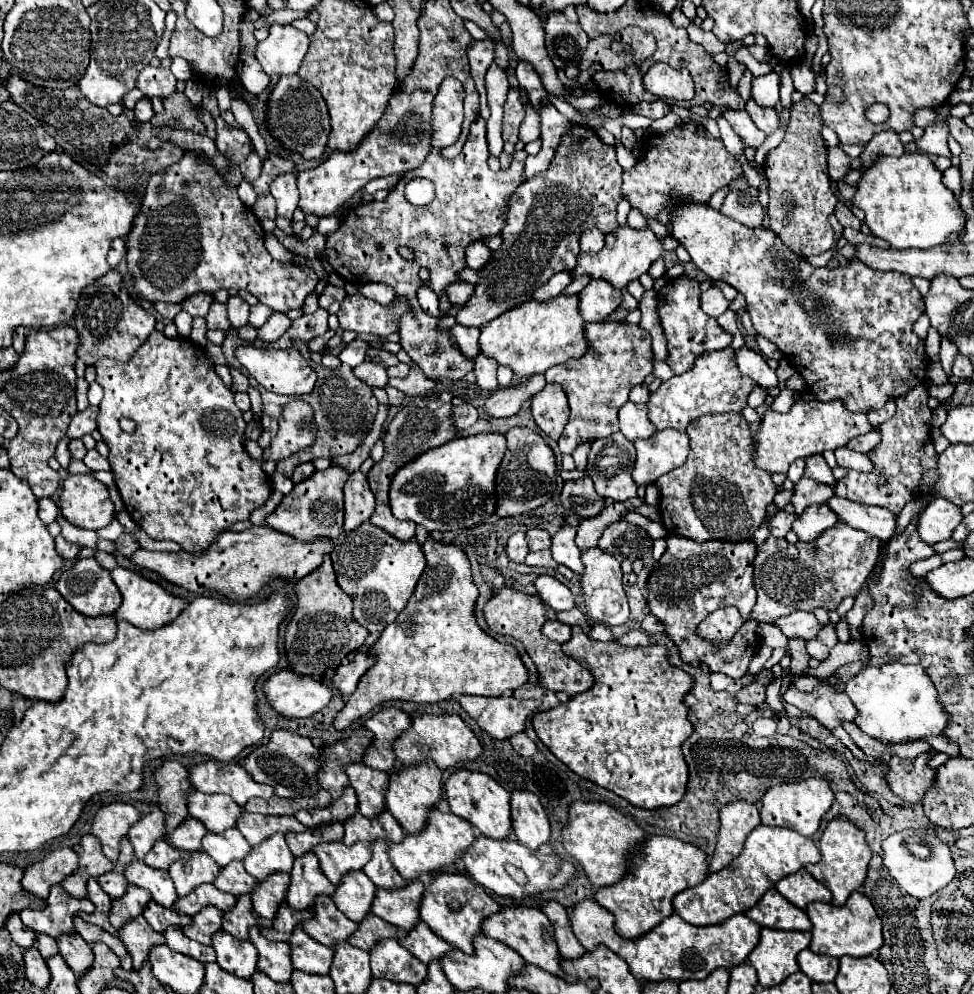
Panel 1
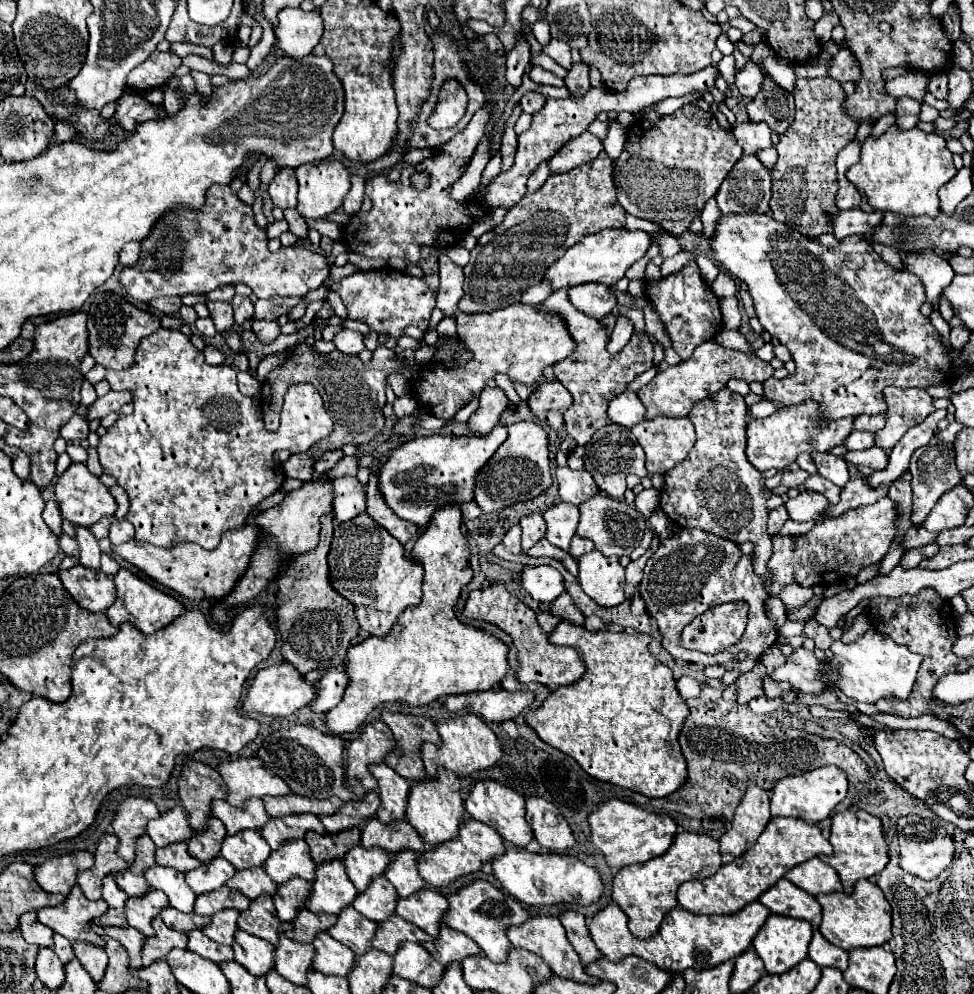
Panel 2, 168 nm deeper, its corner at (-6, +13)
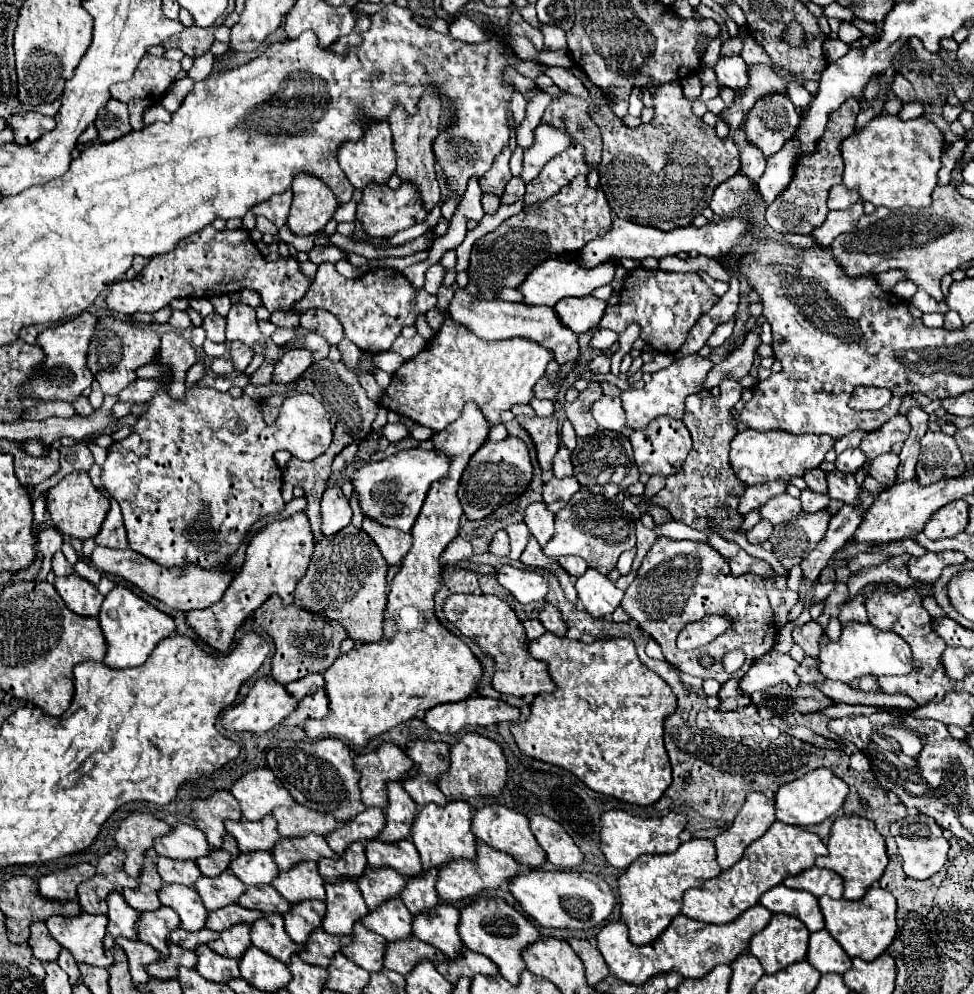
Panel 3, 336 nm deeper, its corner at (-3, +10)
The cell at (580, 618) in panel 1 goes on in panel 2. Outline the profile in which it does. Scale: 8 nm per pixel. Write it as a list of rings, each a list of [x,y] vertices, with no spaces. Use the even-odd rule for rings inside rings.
[[[564,592],[562,596],[558,596],[552,604],[550,604],[550,612],[554,614],[554,616],[560,616],[562,620],[572,620],[574,624],[584,624],[584,614],[574,606],[574,602],[572,602],[572,598],[570,598],[570,594],[568,592]]]

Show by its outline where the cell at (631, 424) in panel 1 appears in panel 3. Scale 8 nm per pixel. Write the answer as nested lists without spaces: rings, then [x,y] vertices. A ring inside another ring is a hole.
[[[601,397],[599,401],[595,401],[591,405],[591,413],[593,419],[597,421],[597,425],[601,429],[613,429],[613,431],[621,431],[625,427],[625,411],[621,407],[621,399],[615,397]]]

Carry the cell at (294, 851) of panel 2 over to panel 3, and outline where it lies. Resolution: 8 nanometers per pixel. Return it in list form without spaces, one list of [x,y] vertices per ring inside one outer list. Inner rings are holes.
[[[299,863],[289,873],[281,873],[273,887],[291,903],[301,903],[305,899],[325,901],[325,881],[317,871],[317,863]]]

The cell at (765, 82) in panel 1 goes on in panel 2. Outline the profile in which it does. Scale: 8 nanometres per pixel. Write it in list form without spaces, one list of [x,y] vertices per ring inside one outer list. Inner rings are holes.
[[[748,62],[744,66],[744,70],[740,70],[736,74],[736,88],[740,90],[740,94],[744,98],[754,98],[760,92],[764,80],[766,80],[766,74],[758,66],[754,66],[752,62]]]

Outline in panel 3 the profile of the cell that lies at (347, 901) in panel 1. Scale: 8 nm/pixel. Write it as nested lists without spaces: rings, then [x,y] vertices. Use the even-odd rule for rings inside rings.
[[[399,897],[385,901],[383,907],[371,911],[365,919],[361,919],[361,923],[367,929],[383,935],[387,941],[401,941],[413,935],[413,915],[409,915]]]

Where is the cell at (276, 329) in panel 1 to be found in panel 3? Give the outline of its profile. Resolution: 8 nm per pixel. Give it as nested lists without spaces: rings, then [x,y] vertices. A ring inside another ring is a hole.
[[[233,341],[229,345],[229,357],[233,361],[233,367],[235,371],[245,371],[245,367],[251,363],[253,359],[253,351],[249,351],[249,347],[245,347],[243,343],[237,343]]]

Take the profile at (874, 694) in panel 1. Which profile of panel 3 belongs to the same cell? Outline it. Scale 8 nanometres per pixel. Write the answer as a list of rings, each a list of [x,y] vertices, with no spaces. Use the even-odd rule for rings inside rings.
[[[851,621],[841,629],[837,641],[821,645],[819,671],[831,681],[849,683],[849,679],[859,679],[865,675],[907,675],[913,669],[913,657],[909,645],[897,637],[893,631],[879,631],[869,623]]]

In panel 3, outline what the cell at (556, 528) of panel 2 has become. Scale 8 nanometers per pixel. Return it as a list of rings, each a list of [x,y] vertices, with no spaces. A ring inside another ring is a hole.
[[[531,503],[525,509],[525,525],[529,533],[539,541],[539,545],[545,545],[547,539],[553,537],[555,531],[555,515],[545,509],[545,503]]]

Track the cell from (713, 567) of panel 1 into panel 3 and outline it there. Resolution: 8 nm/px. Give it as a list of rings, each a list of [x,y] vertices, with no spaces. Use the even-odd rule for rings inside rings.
[[[659,537],[645,555],[637,577],[625,591],[621,609],[659,643],[663,657],[675,669],[697,675],[701,679],[715,679],[719,683],[725,683],[733,677],[741,679],[741,675],[745,675],[745,671],[749,671],[753,665],[753,659],[759,659],[775,645],[777,627],[773,623],[773,609],[769,605],[763,579],[751,573],[733,577],[729,563],[715,549],[697,541],[675,541],[669,537]],[[705,615],[727,615],[731,619],[731,629],[709,645],[703,645],[703,653],[709,653],[715,659],[709,669],[701,667],[699,663],[701,651],[679,651],[675,645],[679,631],[687,623],[699,621]],[[735,649],[745,653],[745,663],[735,673],[727,673],[723,669],[723,657]]]

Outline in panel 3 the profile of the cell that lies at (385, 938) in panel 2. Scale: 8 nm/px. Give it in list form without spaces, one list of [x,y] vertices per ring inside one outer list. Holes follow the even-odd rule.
[[[417,937],[405,939],[405,943],[389,943],[385,953],[385,967],[401,975],[409,975],[421,961],[447,961],[447,957]]]

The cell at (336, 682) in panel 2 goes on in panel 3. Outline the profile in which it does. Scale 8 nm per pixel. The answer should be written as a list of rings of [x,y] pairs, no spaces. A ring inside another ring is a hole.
[[[319,689],[317,693],[303,697],[297,703],[295,711],[287,719],[283,719],[281,725],[283,727],[301,727],[307,719],[323,719],[327,711],[329,711],[329,699],[325,699],[325,691]]]

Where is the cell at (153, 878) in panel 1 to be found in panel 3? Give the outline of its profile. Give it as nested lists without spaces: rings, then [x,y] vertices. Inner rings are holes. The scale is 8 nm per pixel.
[[[165,883],[159,891],[159,899],[165,907],[171,907],[181,917],[181,927],[185,927],[185,931],[201,931],[205,927],[209,911],[193,887]]]

